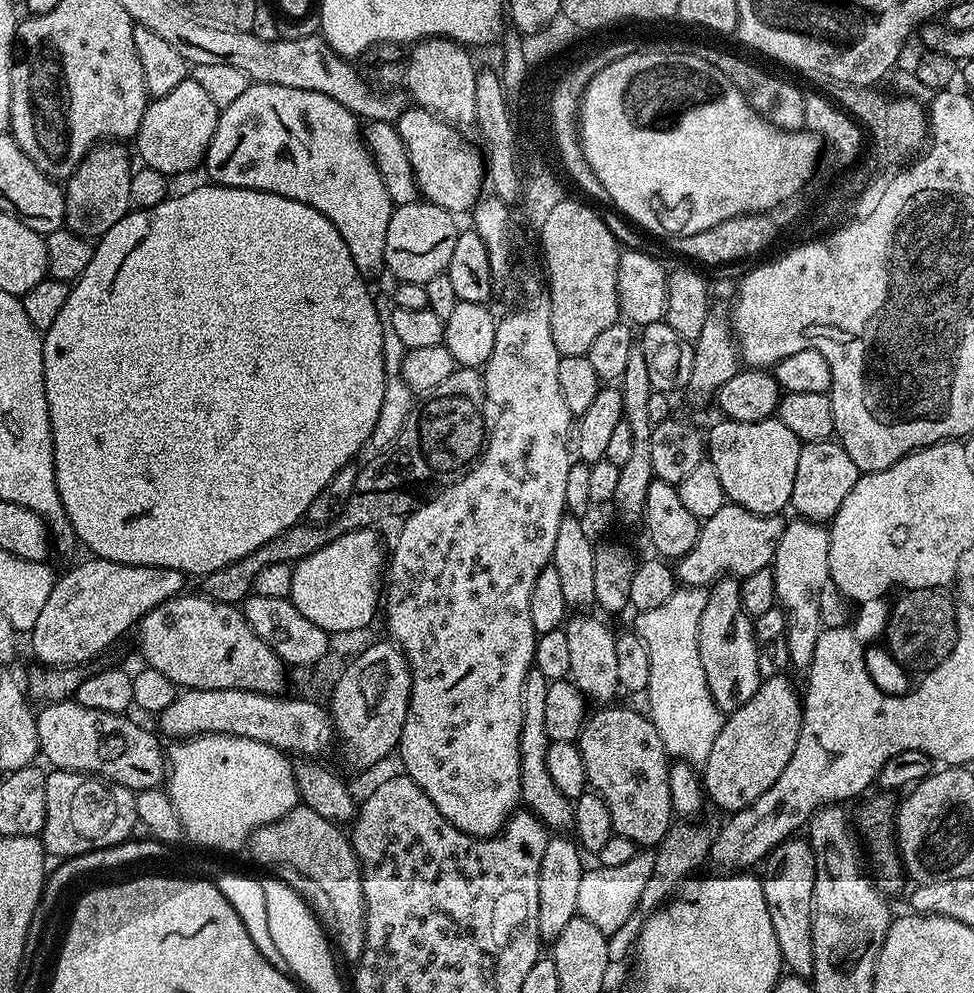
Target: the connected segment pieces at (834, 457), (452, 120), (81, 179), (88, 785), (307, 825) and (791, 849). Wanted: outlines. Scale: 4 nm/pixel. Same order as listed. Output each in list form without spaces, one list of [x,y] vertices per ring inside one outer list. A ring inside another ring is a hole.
[[[835,439],[810,440],[800,445],[798,470],[794,473],[791,511],[797,517],[817,522],[831,521],[846,499],[846,494],[854,490],[854,482],[860,480],[862,473],[854,466],[854,458]]]
[[[433,36],[427,40],[411,45],[406,56],[406,67],[402,72],[402,80],[409,97],[412,96],[417,105],[453,126],[460,124],[475,125],[474,86],[478,69],[472,61],[473,53],[463,44],[455,40],[446,40],[442,36]]]
[[[101,142],[91,148],[86,158],[76,167],[76,173],[68,177],[64,188],[64,222],[66,227],[85,238],[99,238],[114,226],[132,208],[130,202],[130,178],[134,160],[123,143]]]
[[[49,771],[46,775],[46,822],[42,833],[49,857],[67,858],[114,847],[137,831],[136,793],[86,772]]]
[[[297,806],[291,808],[282,818],[257,828],[252,833],[252,838],[248,841],[246,848],[247,851],[252,851],[252,856],[258,863],[265,864],[268,870],[273,873],[288,874],[284,872],[293,872],[294,875],[300,876],[302,883],[308,884],[308,888],[301,887],[299,889],[300,897],[316,913],[320,925],[324,927],[324,933],[334,945],[335,951],[341,957],[344,955],[346,959],[352,960],[351,962],[356,962],[359,961],[360,955],[364,952],[364,939],[366,938],[360,864],[356,861],[351,839],[345,833],[343,836],[336,828],[339,827],[333,821],[322,818],[322,814],[314,814],[314,810]]]
[[[789,838],[776,845],[763,861],[762,879],[766,906],[770,910],[770,923],[774,926],[774,938],[778,938],[780,959],[783,967],[791,975],[811,977],[814,970],[814,938],[812,937],[812,903],[814,902],[814,878],[816,877],[816,859],[812,845],[804,838]]]

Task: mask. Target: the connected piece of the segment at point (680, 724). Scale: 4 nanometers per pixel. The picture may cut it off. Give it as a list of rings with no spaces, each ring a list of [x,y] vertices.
[[[680,586],[662,606],[654,610],[636,612],[634,631],[640,635],[650,654],[650,682],[646,689],[649,708],[647,715],[658,730],[658,738],[662,738],[662,746],[668,751],[673,761],[684,761],[693,766],[703,766],[710,758],[710,749],[714,746],[714,738],[718,738],[720,728],[725,722],[720,707],[710,694],[710,686],[706,682],[706,670],[702,670],[702,658],[698,654],[698,626],[702,622],[702,610],[706,610],[708,588]]]

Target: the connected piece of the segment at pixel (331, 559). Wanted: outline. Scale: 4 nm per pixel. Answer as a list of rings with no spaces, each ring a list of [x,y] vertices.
[[[371,527],[359,528],[353,532],[343,532],[334,542],[314,550],[306,558],[295,561],[292,573],[292,595],[290,597],[294,605],[314,626],[318,626],[323,632],[335,634],[335,632],[356,632],[364,628],[376,616],[376,603],[382,600],[382,577],[386,572],[386,548],[380,545],[378,537],[372,533]]]

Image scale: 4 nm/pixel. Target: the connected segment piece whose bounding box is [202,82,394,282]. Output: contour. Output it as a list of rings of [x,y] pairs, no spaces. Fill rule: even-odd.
[[[249,83],[246,90],[242,90],[239,98],[234,98],[220,113],[218,126],[214,130],[214,138],[210,138],[210,146],[206,150],[202,161],[203,171],[208,171],[207,179],[213,184],[225,184],[231,188],[253,188],[259,192],[273,192],[284,196],[288,200],[297,200],[314,210],[318,210],[329,220],[342,234],[346,246],[350,246],[350,258],[354,258],[354,266],[358,266],[358,274],[362,274],[365,280],[375,282],[380,275],[385,275],[384,251],[386,250],[386,226],[392,217],[393,203],[390,194],[386,194],[386,186],[382,182],[382,174],[376,163],[372,161],[372,155],[368,152],[368,146],[364,143],[361,125],[358,123],[356,113],[348,108],[343,108],[334,98],[317,92],[306,90],[294,90],[290,86],[274,86],[273,84]]]

